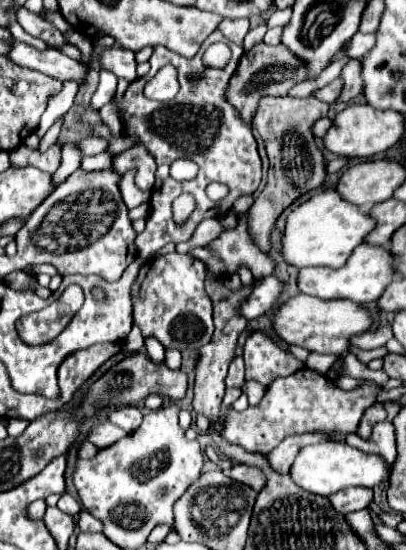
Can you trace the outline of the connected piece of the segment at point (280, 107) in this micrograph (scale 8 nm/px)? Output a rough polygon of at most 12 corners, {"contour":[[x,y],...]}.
{"contour":[[262,97],[252,117],[270,159],[248,211],[264,255],[282,211],[326,179],[312,125],[328,103]]}

